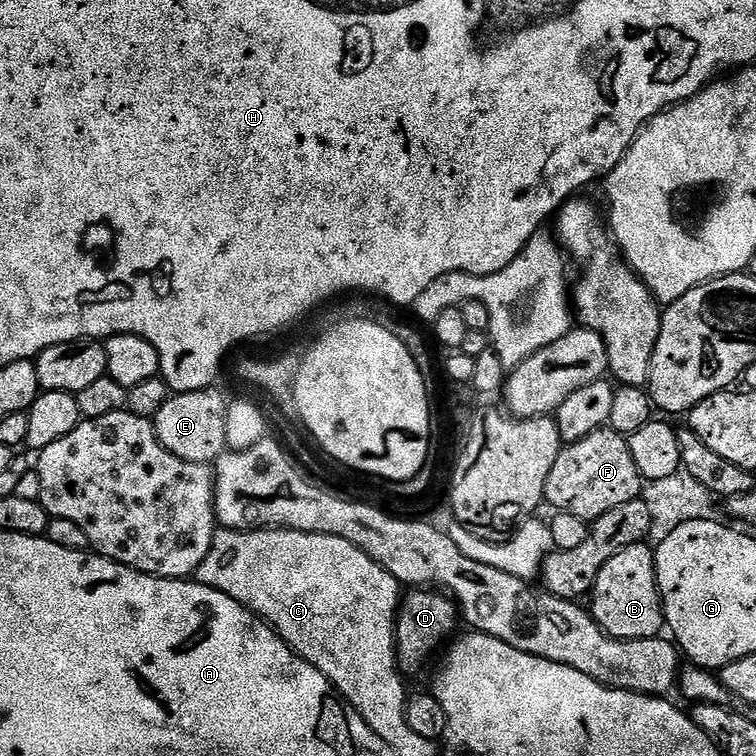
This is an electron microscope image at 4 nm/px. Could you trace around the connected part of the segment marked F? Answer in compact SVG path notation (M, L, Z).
M609 426L582 438L582 442L561 447L550 478L546 478L544 499L547 507L556 512L574 514L591 522L618 506L626 506L626 502L641 499L640 487L638 466L634 466L627 439Z

